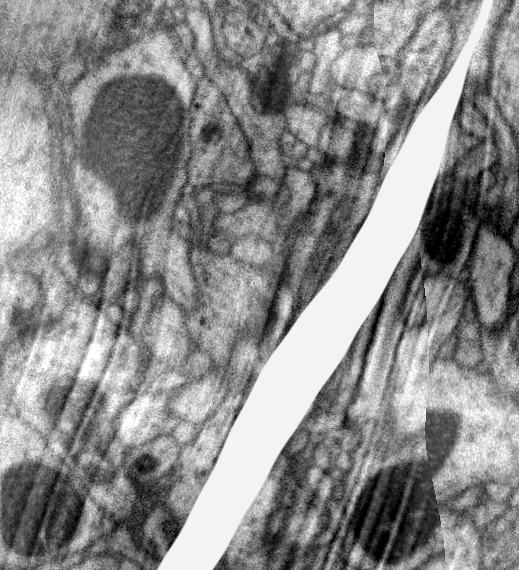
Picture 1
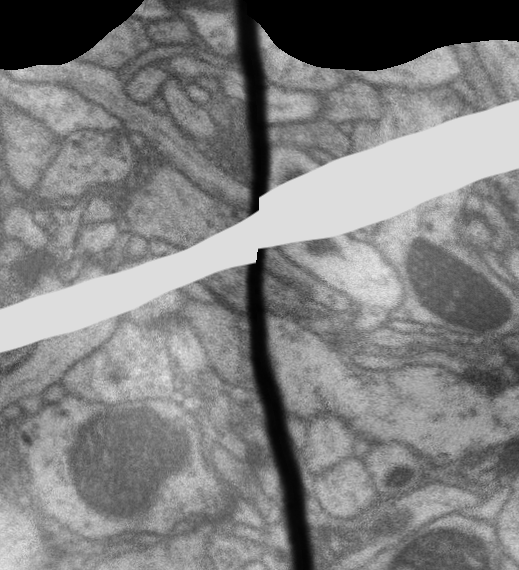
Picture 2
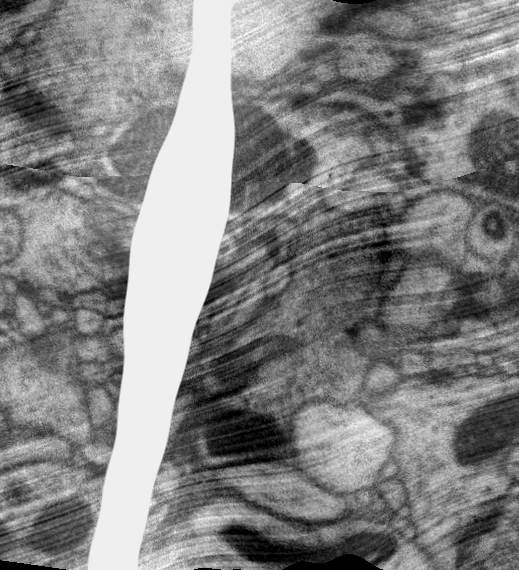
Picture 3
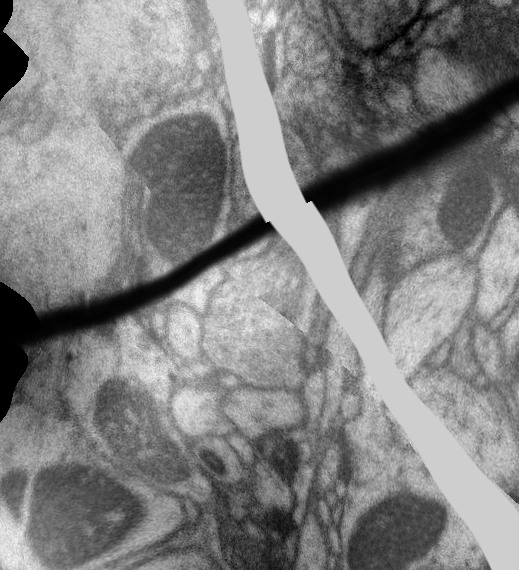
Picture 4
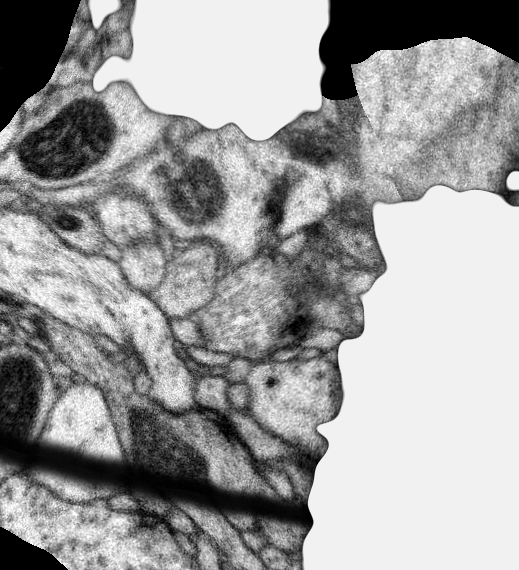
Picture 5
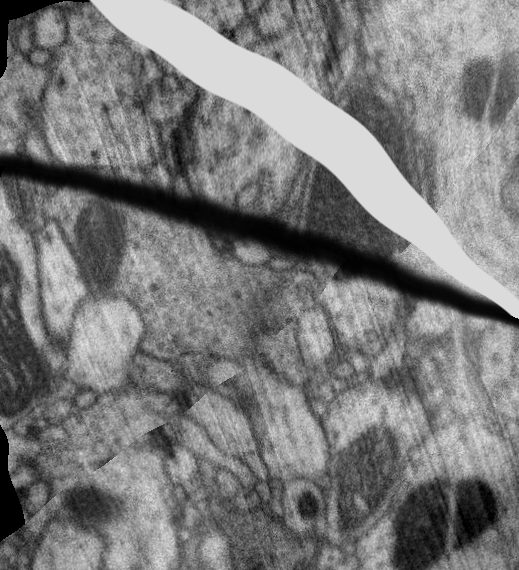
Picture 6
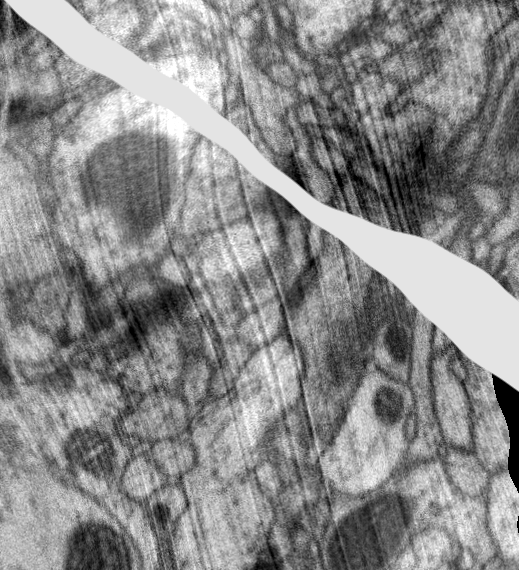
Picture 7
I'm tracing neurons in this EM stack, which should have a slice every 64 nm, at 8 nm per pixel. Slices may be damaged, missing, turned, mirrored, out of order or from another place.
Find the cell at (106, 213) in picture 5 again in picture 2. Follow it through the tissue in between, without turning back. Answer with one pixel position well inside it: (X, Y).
(345, 489)

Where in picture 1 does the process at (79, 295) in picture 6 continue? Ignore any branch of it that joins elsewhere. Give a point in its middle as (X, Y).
(494, 261)

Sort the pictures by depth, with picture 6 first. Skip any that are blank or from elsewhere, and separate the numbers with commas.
6, 3, 4, 1, 2, 7, 5

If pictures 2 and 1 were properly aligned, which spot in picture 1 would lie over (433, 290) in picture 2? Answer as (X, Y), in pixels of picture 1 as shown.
(398, 489)

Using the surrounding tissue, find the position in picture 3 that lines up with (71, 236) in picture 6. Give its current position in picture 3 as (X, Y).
(220, 457)

